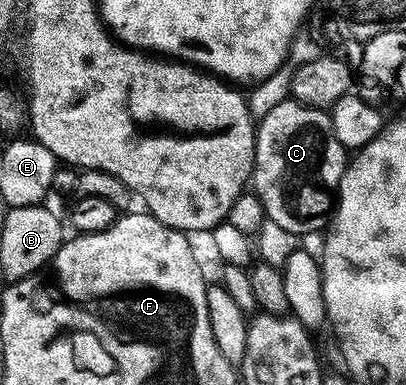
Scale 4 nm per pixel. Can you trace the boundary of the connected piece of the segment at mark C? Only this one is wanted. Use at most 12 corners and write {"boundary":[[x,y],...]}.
{"boundary":[[289,97],[258,120],[249,183],[270,222],[328,226],[348,148]]}

